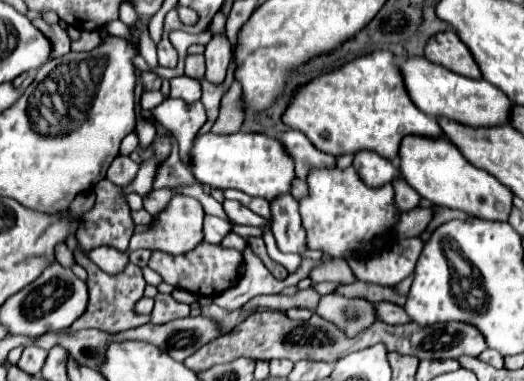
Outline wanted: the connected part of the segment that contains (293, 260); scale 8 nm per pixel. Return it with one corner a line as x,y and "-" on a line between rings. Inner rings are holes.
264,240
264,242
266,242
268,256
270,256
274,262
282,264
290,274
292,274
292,272
296,272
296,270
300,268
300,262
302,262
302,260
300,260
300,256
298,254
285,254
284,252
280,252
274,240

